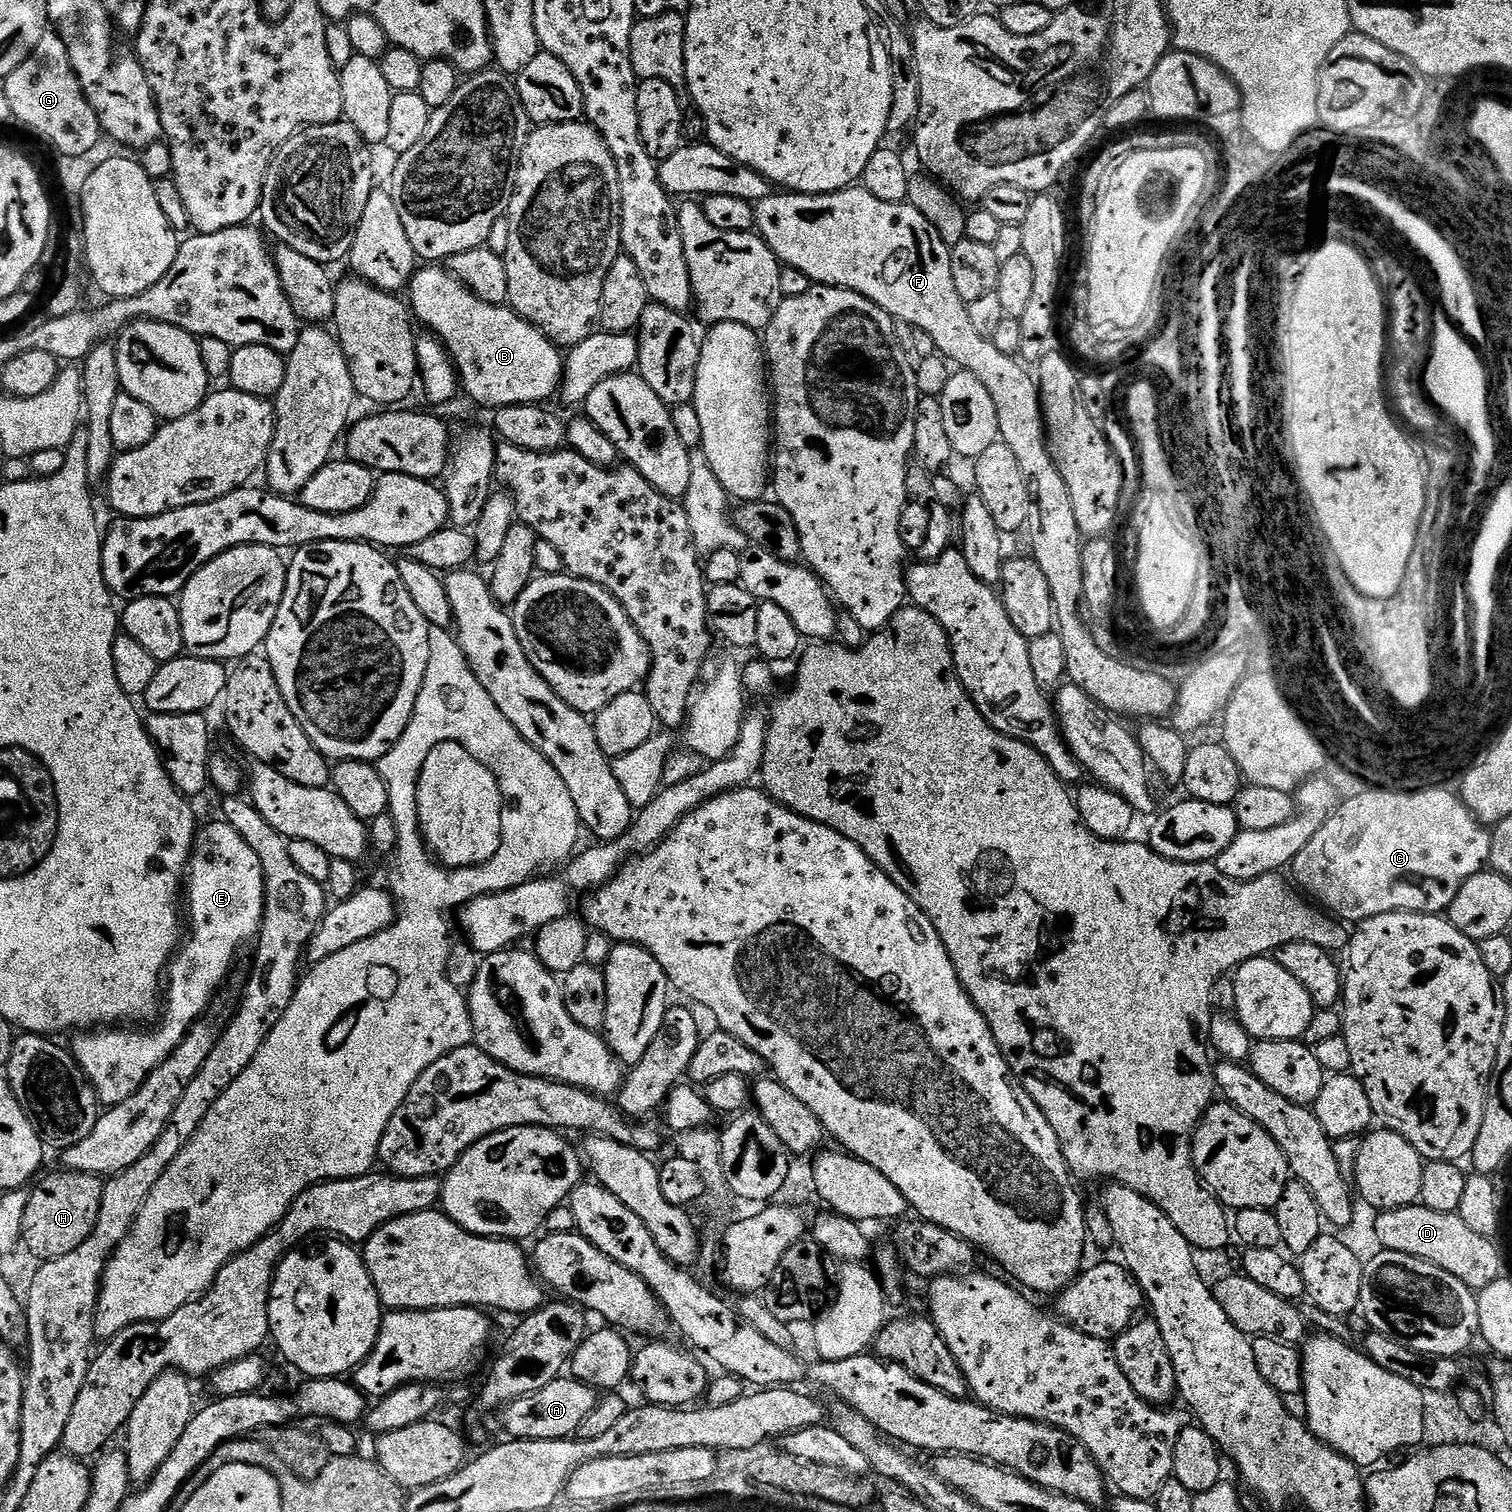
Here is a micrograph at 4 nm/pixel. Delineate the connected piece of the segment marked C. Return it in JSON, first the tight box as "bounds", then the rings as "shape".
{"bounds":[1290,786,1492,922],"shape":[[[1444,786],[1439,788],[1427,788],[1424,792],[1364,790],[1368,792],[1360,792],[1357,796],[1350,797],[1349,800],[1347,797],[1343,802],[1336,805],[1336,809],[1328,814],[1326,822],[1320,827],[1318,834],[1314,834],[1314,838],[1310,842],[1306,842],[1306,846],[1302,846],[1302,850],[1292,860],[1290,872],[1296,875],[1297,881],[1295,880],[1295,883],[1299,885],[1305,893],[1312,892],[1313,897],[1311,896],[1311,899],[1313,901],[1321,900],[1321,902],[1325,904],[1321,905],[1323,905],[1331,915],[1344,922],[1349,922],[1348,920],[1353,920],[1353,922],[1369,920],[1378,914],[1390,914],[1391,912],[1447,913],[1447,908],[1450,907],[1456,899],[1461,899],[1464,885],[1469,883],[1473,878],[1479,877],[1481,873],[1485,871],[1488,859],[1490,858],[1490,848],[1492,846],[1491,831],[1477,820],[1473,812],[1465,806],[1463,800],[1460,799],[1455,791],[1447,792],[1448,790],[1449,789]]]}

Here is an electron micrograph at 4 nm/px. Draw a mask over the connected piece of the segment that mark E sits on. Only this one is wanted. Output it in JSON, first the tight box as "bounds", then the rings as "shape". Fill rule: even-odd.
{"bounds":[70,822,264,1106],"shape":[[[217,822],[217,824],[208,824],[199,829],[196,833],[196,847],[194,849],[194,859],[190,864],[190,871],[186,876],[186,916],[192,919],[192,933],[187,933],[186,939],[183,941],[182,947],[177,951],[174,959],[171,961],[170,967],[166,972],[166,1000],[168,996],[168,1005],[163,1005],[162,1016],[164,1012],[164,1021],[157,1028],[152,1028],[149,1032],[131,1032],[131,1027],[128,1026],[108,1026],[103,1030],[92,1030],[87,1034],[80,1034],[73,1044],[70,1044],[70,1051],[76,1057],[76,1062],[80,1069],[84,1071],[84,1077],[88,1079],[88,1083],[96,1090],[96,1097],[100,1099],[101,1105],[111,1106],[113,1104],[121,1104],[126,1102],[126,1098],[130,1098],[130,1094],[134,1094],[142,1086],[145,1078],[159,1066],[162,1061],[169,1055],[177,1046],[184,1040],[184,1035],[188,1029],[192,1027],[200,1016],[204,1015],[208,1007],[212,1005],[212,1001],[216,999],[220,988],[224,984],[224,979],[232,972],[232,963],[236,960],[236,955],[239,954],[240,948],[244,948],[248,943],[255,941],[260,935],[260,929],[264,923],[264,875],[262,874],[262,862],[258,862],[258,854],[254,854],[254,850],[250,850],[248,843],[242,838],[242,834],[238,834],[238,830],[234,830],[230,825]]]}

